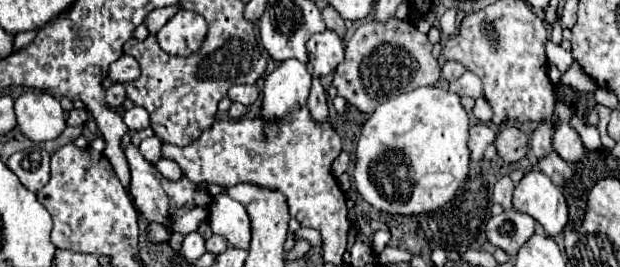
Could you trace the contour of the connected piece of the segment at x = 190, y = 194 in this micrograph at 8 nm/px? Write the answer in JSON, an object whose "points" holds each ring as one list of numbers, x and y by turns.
{"points":[[127,145,125,155,127,155,129,167,131,167,131,177,133,177,133,183,129,189,135,199,135,205,143,213,143,217,147,221,161,223,169,233,187,235,191,231,199,231,199,227,209,219,209,207,213,203,211,193,205,187,191,183,187,177,181,177,177,181,165,179,149,161,143,159,139,149,133,145]]}

